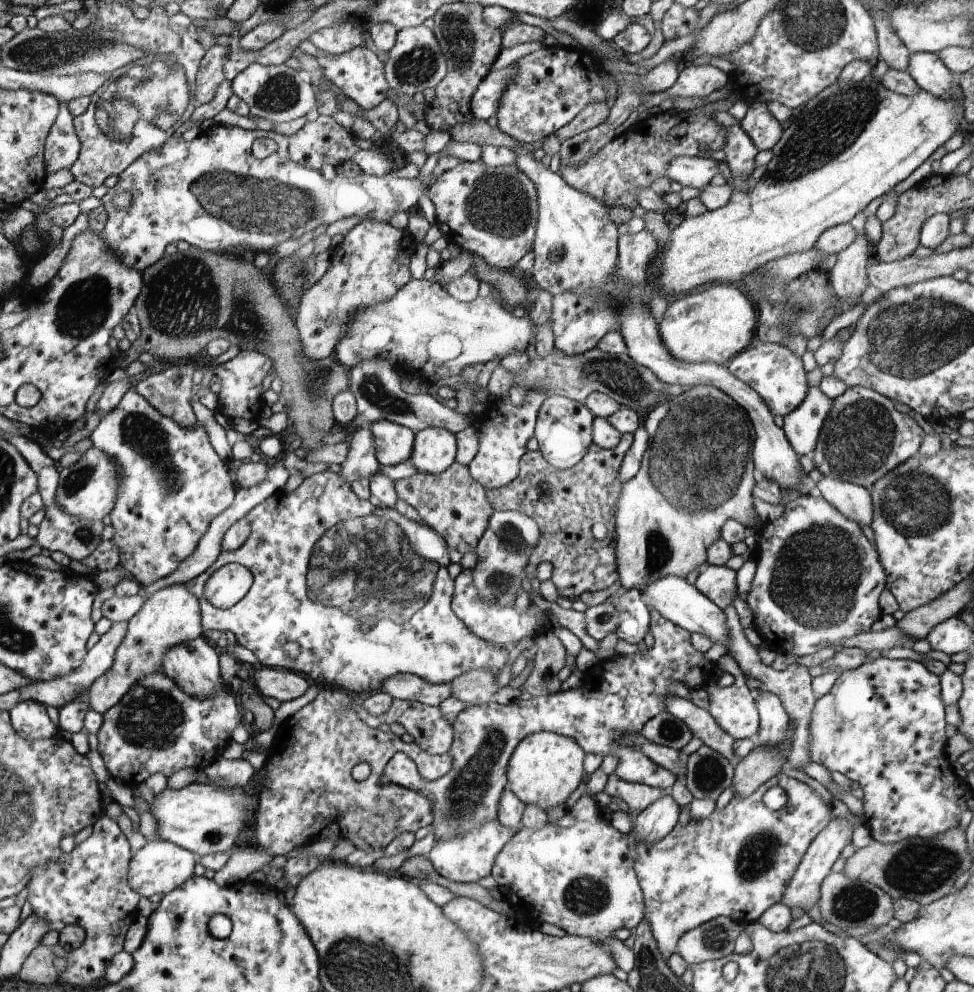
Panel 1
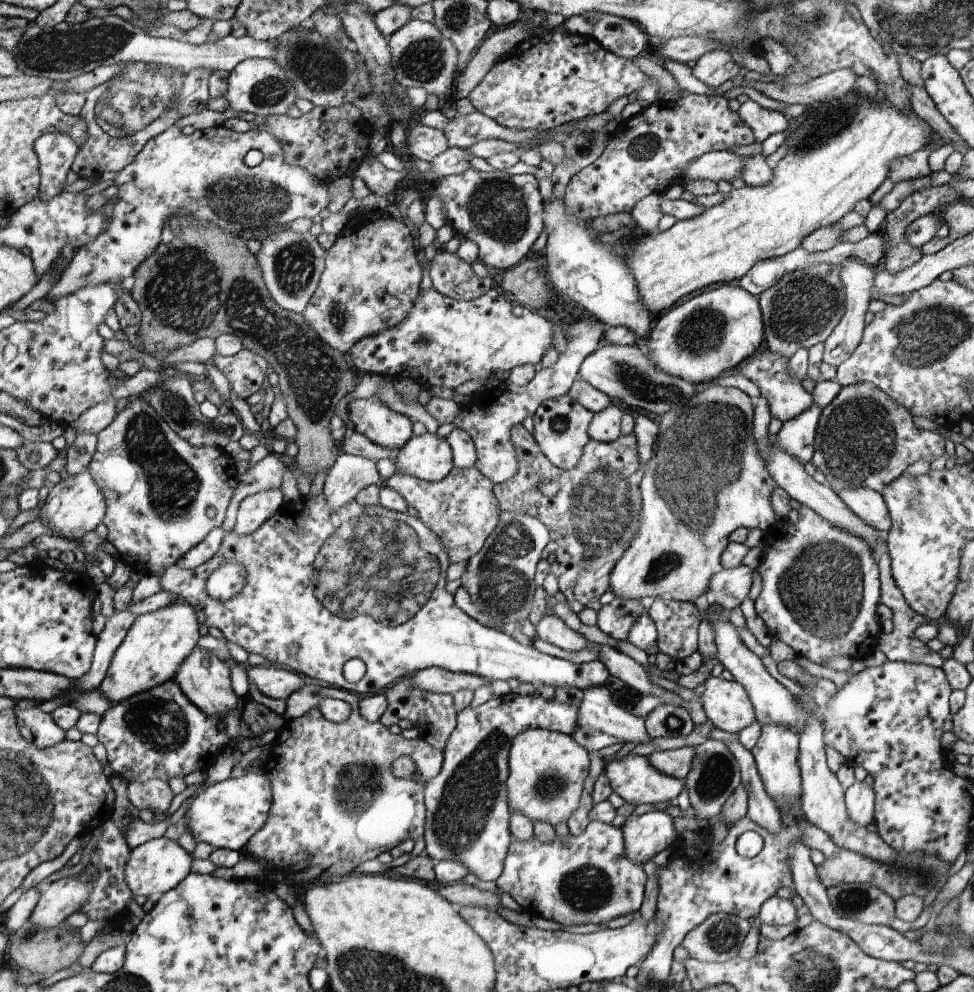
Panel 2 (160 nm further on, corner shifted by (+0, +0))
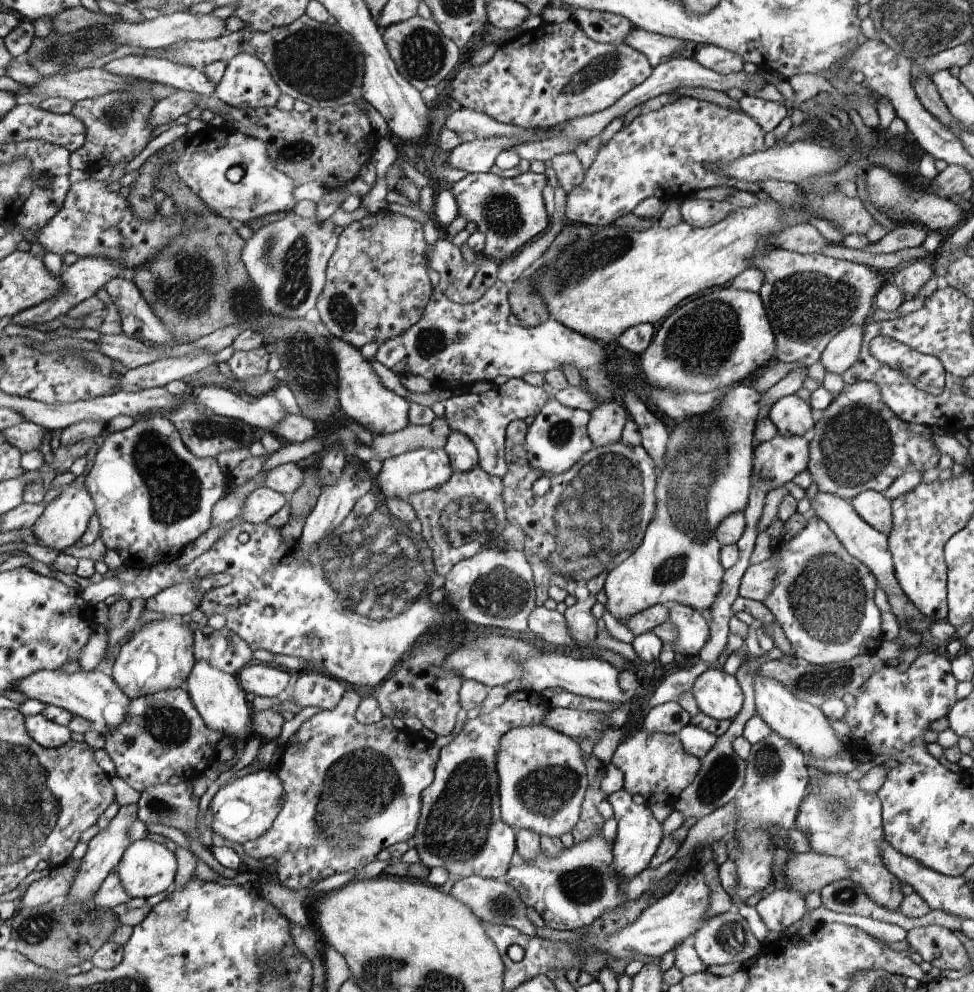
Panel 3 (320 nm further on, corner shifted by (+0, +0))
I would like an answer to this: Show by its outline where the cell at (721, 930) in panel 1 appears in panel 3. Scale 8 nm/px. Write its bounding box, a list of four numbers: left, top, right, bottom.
[694,910,762,966]

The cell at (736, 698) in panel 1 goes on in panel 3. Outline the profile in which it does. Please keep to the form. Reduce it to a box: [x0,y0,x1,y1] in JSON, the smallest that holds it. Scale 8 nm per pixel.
[691,669,745,720]

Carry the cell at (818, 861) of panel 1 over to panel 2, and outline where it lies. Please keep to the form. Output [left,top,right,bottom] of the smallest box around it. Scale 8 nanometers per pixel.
[845,781,875,826]

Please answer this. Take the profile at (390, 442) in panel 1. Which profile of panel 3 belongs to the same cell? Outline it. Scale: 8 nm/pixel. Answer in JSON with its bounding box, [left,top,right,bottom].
[330,337,409,435]

